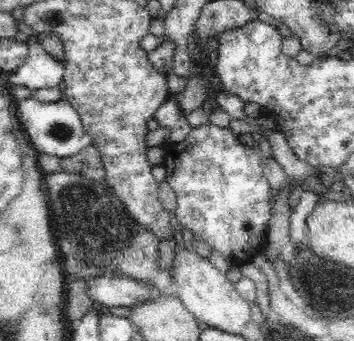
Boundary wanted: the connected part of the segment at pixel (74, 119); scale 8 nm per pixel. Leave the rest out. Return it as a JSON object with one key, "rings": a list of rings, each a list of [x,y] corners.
{"rings":[[[29,97],[18,100],[16,105],[21,128],[27,134],[26,141],[29,141],[38,153],[66,158],[92,145],[92,137],[83,127],[81,116],[65,98],[45,103]]]}

